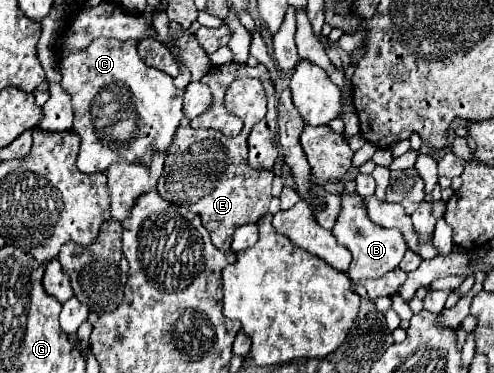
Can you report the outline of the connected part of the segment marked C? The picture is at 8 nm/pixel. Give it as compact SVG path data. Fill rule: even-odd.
M95 39L95 43L91 43L91 47L87 47L87 51L77 51L75 55L69 55L67 59L59 61L59 69L61 69L61 87L71 95L71 101L73 101L73 113L75 113L75 121L73 121L73 129L81 135L81 151L79 151L79 157L77 157L77 167L79 171L83 173L97 173L97 171L107 171L111 165L115 163L139 163L139 161L145 161L149 163L153 159L153 153L167 153L169 147L173 145L173 139L175 139L175 131L179 127L179 121L183 119L183 91L175 89L173 85L173 77L169 77L167 73L159 71L159 69L153 69L153 67L147 67L139 55L137 55L137 41L115 41L115 39Z

